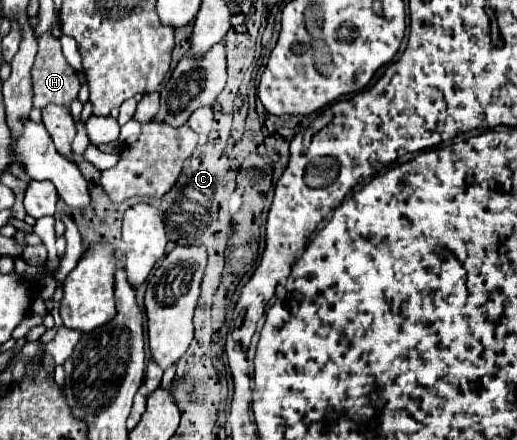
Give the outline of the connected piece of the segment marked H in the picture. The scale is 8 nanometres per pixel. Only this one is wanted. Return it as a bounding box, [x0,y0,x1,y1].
[32,33,80,109]

